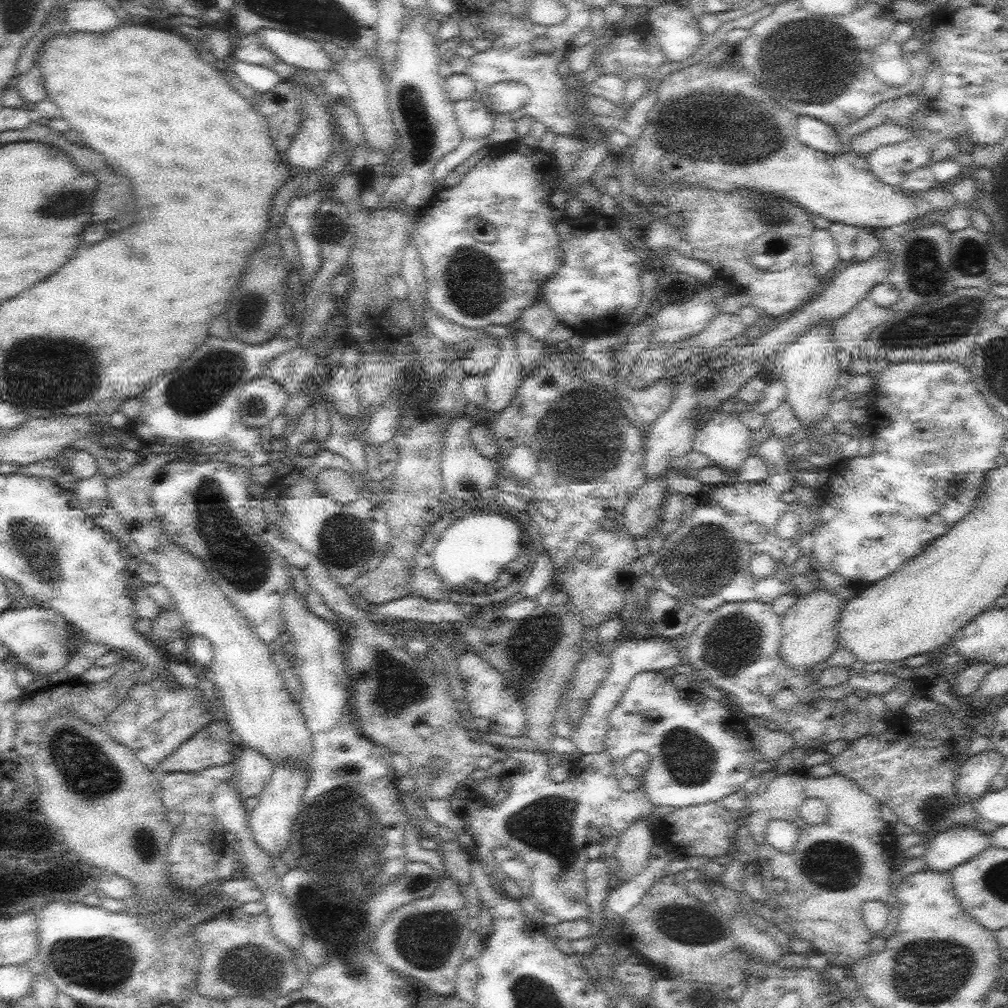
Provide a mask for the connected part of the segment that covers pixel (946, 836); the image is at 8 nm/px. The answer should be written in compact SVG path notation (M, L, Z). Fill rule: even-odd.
M951 828L933 836L921 860L929 872L951 872L955 866L981 854L985 848L989 848L989 842L979 830Z

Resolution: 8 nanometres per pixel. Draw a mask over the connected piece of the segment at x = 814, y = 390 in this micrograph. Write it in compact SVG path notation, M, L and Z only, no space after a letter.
M825 320L821 324L811 326L793 344L789 344L775 360L777 376L785 382L787 388L785 402L793 408L795 418L805 428L813 422L821 422L827 416L829 396L835 388L839 388L841 370L837 362L837 350L833 344L833 328L835 328L835 320Z

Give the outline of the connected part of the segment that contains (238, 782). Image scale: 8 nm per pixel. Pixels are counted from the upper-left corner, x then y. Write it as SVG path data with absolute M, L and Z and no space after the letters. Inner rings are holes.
M249 746L237 748L231 764L235 766L235 786L243 800L257 796L267 786L275 766L267 756Z

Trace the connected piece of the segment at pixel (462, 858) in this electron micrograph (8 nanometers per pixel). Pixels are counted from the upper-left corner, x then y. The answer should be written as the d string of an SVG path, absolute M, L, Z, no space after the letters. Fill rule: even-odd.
M459 842L441 844L439 850L443 852L445 874L449 878L453 878L457 888L463 892L463 888L467 888L473 882L473 878L471 878L471 860L469 860L467 852L459 848Z

